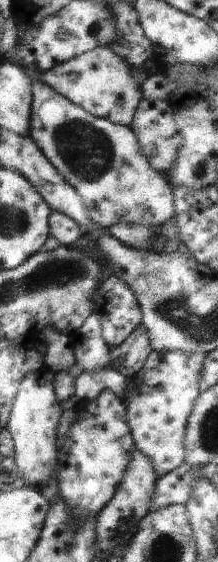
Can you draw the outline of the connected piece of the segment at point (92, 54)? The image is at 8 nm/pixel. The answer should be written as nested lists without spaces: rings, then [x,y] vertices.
[[[97,46],[55,65],[51,70],[43,71],[38,79],[93,116],[128,127],[133,122],[137,104],[141,100],[139,84],[131,74],[131,66],[126,60],[117,58],[115,52],[107,47]]]

